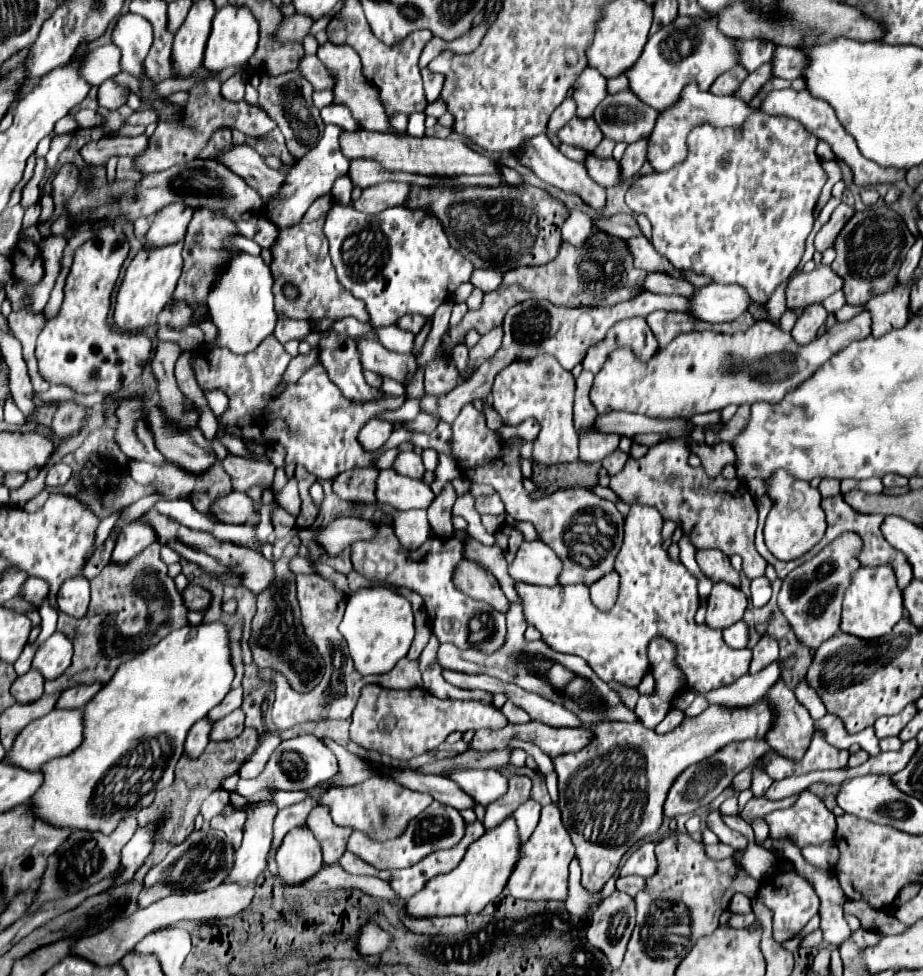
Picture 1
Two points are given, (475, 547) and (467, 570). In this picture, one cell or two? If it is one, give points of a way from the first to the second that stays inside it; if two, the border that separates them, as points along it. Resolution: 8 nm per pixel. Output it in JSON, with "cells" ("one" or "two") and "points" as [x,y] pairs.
{"cells":"two","points":[[465,558],[478,562],[494,575],[509,602]]}

